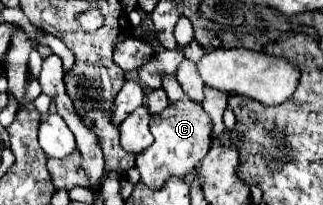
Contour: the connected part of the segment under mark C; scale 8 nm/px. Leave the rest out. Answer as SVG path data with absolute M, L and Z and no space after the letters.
M164 75L164 91L168 93L170 107L160 115L150 119L150 131L154 135L154 143L136 157L136 169L142 175L142 183L150 189L162 189L168 177L178 175L184 177L190 169L194 169L212 147L212 123L204 113L200 103L190 101L178 81L172 75Z

